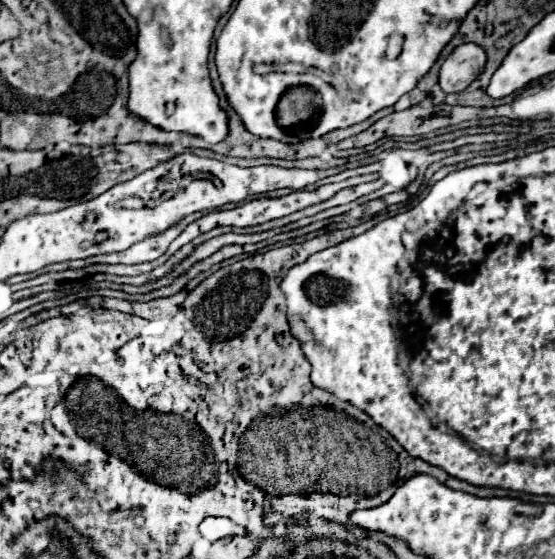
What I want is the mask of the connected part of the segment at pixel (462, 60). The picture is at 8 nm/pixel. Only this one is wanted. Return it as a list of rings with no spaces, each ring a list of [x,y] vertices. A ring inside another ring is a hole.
[[[475,43],[459,45],[451,57],[441,65],[439,85],[445,93],[459,93],[469,87],[483,71],[487,63],[487,53]]]

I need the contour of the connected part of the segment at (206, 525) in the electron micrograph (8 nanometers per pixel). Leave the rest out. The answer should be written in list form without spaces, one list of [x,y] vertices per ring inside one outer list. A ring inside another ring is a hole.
[[[207,517],[200,523],[198,529],[201,535],[210,542],[229,535],[247,535],[245,527],[239,527],[225,517]]]

